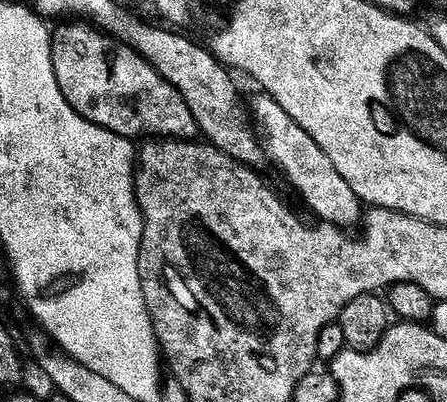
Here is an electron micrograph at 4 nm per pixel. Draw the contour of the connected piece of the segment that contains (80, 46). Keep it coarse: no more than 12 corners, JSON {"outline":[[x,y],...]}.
{"outline":[[89,22],[53,33],[85,120],[193,141],[188,102],[135,48]]}

